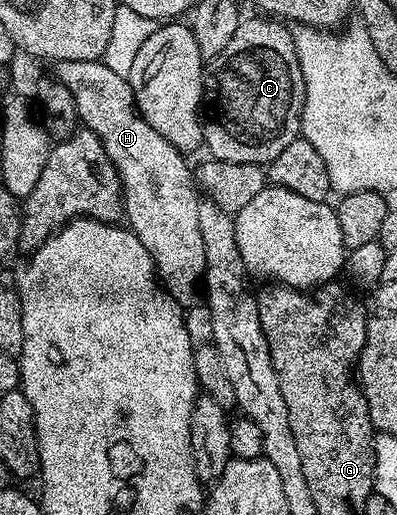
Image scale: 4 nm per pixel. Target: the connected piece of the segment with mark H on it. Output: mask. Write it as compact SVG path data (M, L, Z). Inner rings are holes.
M101 59L92 61L60 61L56 64L56 78L60 80L76 97L76 109L81 126L87 131L96 133L104 145L104 153L112 161L116 173L122 182L122 206L124 219L129 230L148 249L148 253L154 262L154 270L158 272L158 278L167 293L181 305L183 309L190 309L194 302L200 299L200 284L206 274L206 262L204 261L204 241L200 237L200 213L198 201L199 188L192 176L192 167L186 164L187 156L178 151L144 117L138 112L138 106L134 100L134 94L130 88L127 76L120 73L112 73L108 65Z

